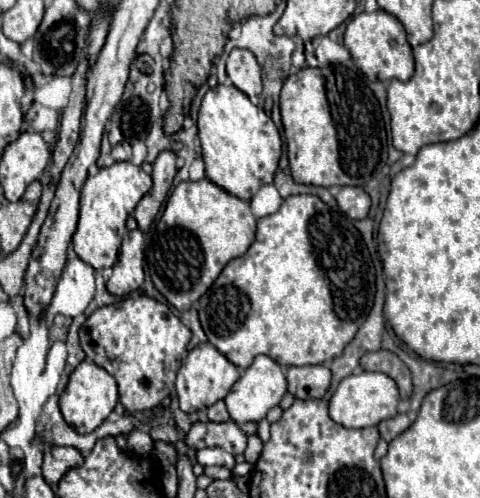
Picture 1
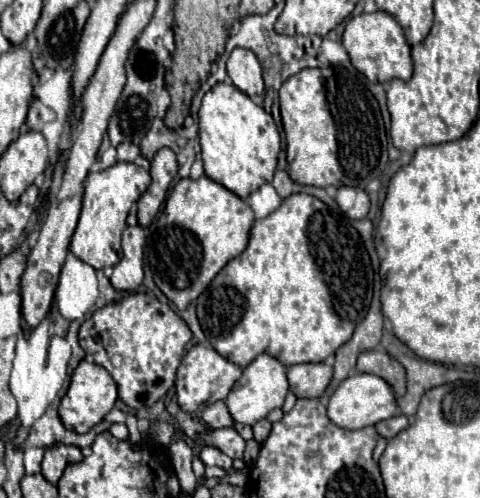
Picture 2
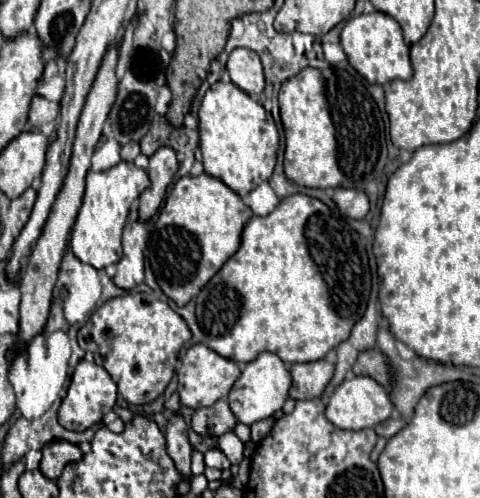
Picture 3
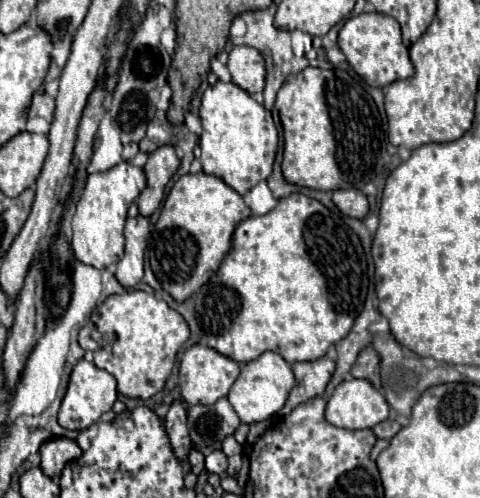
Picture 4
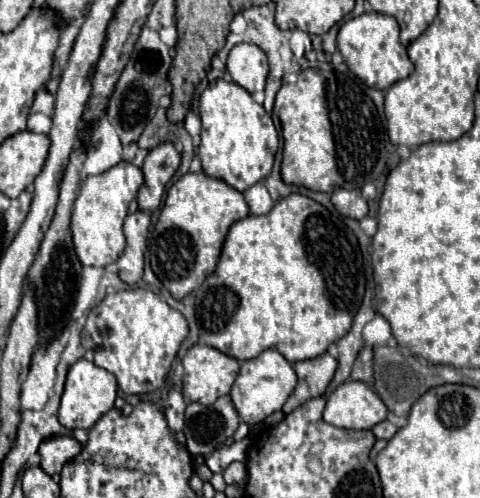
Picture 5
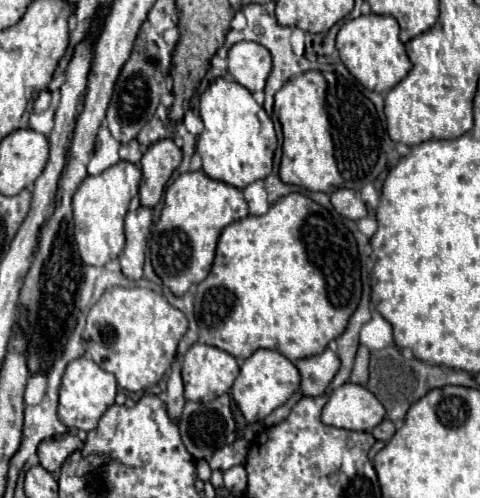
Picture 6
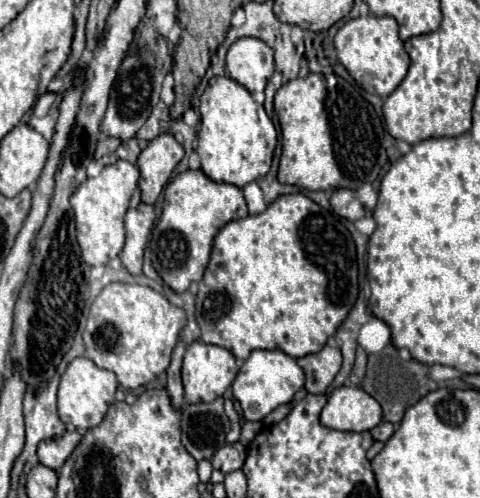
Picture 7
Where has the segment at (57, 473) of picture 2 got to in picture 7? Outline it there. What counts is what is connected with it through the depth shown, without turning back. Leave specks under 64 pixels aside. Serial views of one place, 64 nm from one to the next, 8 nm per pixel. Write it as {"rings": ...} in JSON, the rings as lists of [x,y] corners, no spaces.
{"rings":[[[66,430],[62,436],[52,438],[52,440],[44,440],[38,444],[38,458],[40,464],[52,468],[52,470],[60,470],[62,464],[66,462],[66,458],[72,454],[72,450],[76,448],[76,444],[80,444],[82,436],[76,430]]]}

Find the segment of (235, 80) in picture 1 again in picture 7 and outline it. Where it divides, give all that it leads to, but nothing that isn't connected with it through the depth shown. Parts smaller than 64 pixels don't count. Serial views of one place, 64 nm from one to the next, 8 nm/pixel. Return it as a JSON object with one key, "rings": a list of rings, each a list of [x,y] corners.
{"rings":[[[238,38],[226,54],[230,78],[252,94],[262,92],[274,74],[274,50],[260,38]]]}

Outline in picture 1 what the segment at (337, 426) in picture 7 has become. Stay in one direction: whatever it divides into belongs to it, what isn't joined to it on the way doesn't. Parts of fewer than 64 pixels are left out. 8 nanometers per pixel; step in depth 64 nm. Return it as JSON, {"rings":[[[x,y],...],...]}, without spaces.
{"rings":[[[360,372],[344,378],[330,398],[330,418],[344,428],[366,428],[398,414],[398,388],[380,372]]]}

